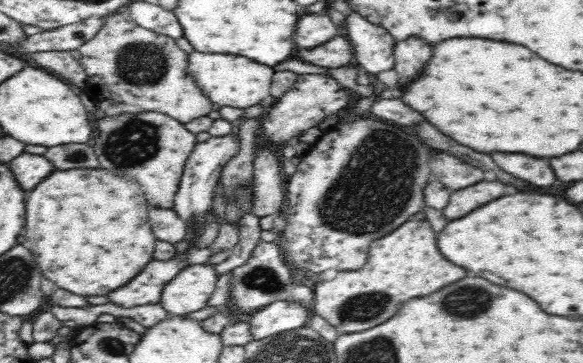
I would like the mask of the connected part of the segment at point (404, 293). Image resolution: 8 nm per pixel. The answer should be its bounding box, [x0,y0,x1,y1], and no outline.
[312,219,465,333]

